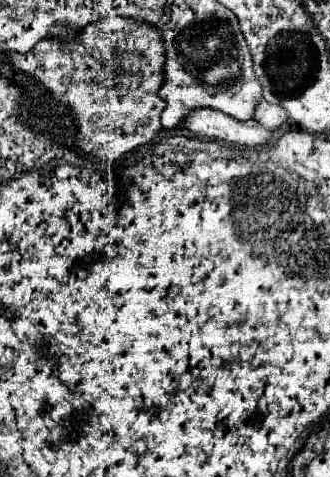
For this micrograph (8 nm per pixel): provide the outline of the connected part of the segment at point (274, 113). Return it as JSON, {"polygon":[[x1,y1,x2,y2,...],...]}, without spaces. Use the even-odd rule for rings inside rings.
{"polygon":[[266,100,260,102,260,106,256,108,256,114,254,114,254,120,260,122,264,128,268,130,278,130,284,122,288,122,288,114,282,106,276,106,276,104,270,104]]}

